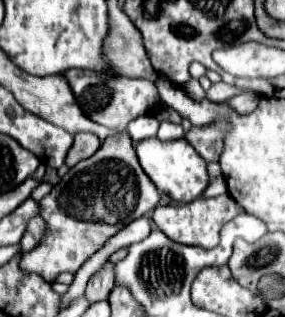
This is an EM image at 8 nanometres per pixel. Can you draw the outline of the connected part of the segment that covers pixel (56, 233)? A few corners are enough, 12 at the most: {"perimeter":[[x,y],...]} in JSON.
{"perimeter":[[111,135],[41,199],[23,271],[77,273],[161,193]]}

